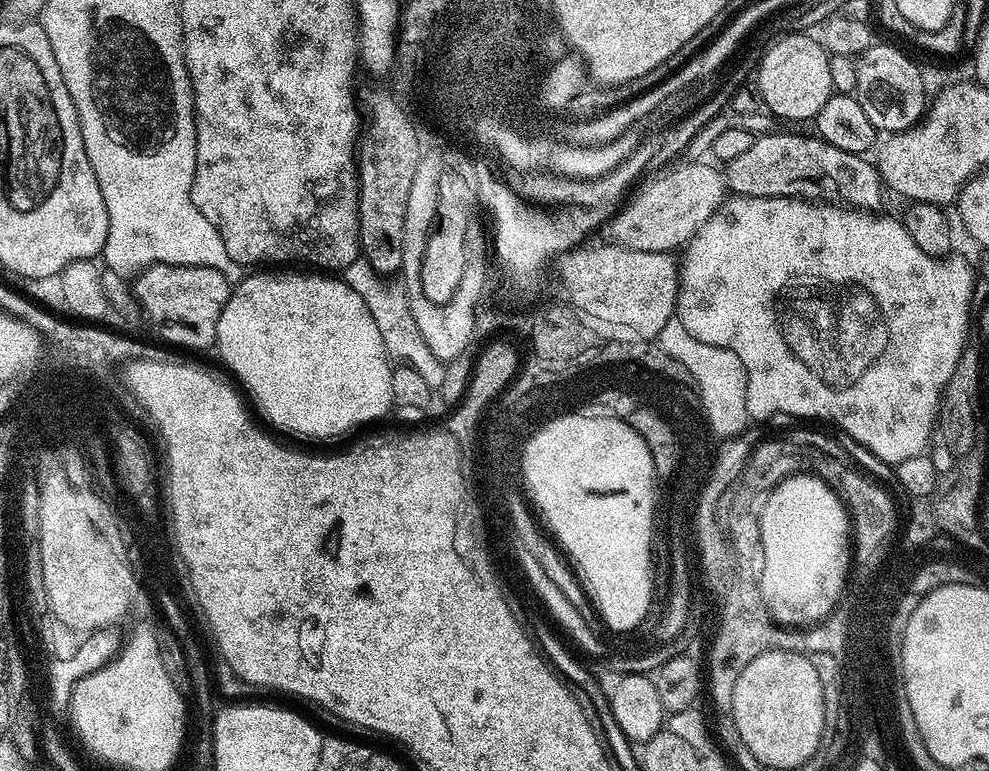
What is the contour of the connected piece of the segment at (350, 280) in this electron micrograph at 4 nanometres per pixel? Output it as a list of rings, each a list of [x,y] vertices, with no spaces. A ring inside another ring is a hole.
[[[358,258],[350,266],[344,268],[342,279],[366,302],[371,317],[377,323],[378,332],[382,336],[383,346],[388,352],[389,359],[416,368],[426,383],[433,390],[438,390],[444,382],[447,365],[443,360],[434,361],[434,354],[431,353],[430,346],[423,341],[422,334],[418,331],[418,324],[414,321],[414,316],[410,310],[407,289],[398,282],[386,284],[383,281],[385,279],[374,271],[367,260],[363,258]]]

